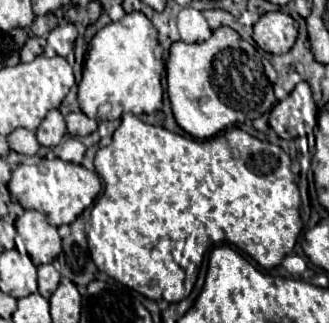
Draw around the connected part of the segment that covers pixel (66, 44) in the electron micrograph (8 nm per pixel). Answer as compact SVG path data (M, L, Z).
M66 23L66 26L56 26L50 36L48 36L48 44L56 50L58 56L68 56L74 50L74 40L76 40L78 32L76 26Z

